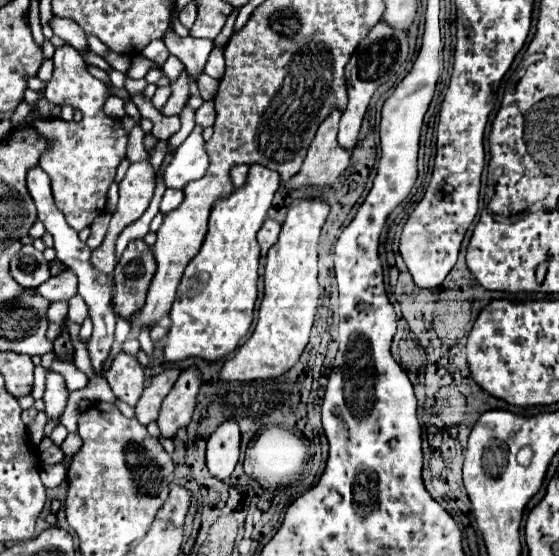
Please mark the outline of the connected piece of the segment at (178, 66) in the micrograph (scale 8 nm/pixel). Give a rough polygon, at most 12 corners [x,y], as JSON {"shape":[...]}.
{"shape":[[168,56],[162,70],[170,82],[178,78],[182,62],[176,56]]}

